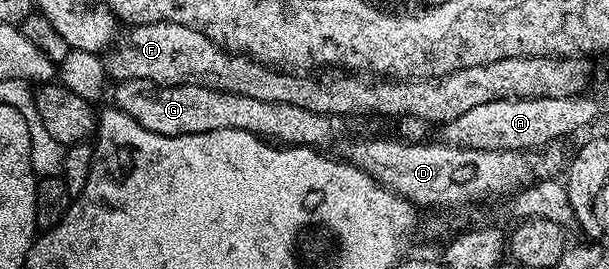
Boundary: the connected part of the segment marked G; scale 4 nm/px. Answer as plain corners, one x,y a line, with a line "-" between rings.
127,79
118,81
116,109
122,110
131,120
135,120
143,128
155,132
159,136
191,136
192,134
206,134
207,132
219,132
220,130
242,130
251,132
259,138
276,140
281,144
324,147
334,140
337,130
330,115
316,114
307,108
296,107
295,104
265,103
263,100
243,96
235,92
219,91
215,88
196,86
183,83
181,86
161,86
149,79

